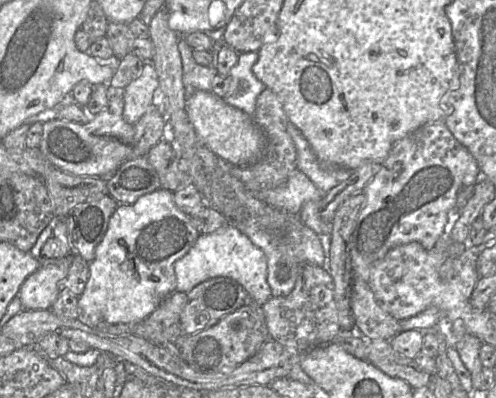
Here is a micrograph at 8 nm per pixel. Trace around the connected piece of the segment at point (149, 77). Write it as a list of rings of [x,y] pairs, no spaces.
[[[146,62],[140,75],[123,88],[124,119],[135,124],[148,111],[158,89],[159,79],[155,67]]]

